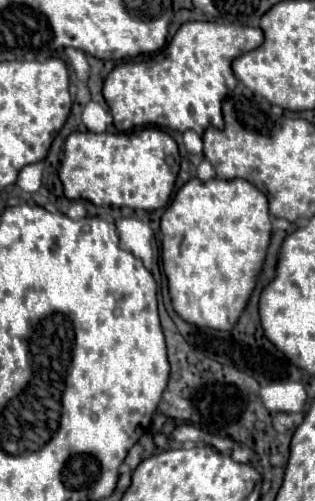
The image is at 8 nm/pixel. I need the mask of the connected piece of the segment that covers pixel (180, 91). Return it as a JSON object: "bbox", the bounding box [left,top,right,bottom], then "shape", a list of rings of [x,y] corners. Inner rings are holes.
{"bbox":[102,21,264,135],"shape":[[[190,21],[184,23],[170,45],[162,49],[160,53],[134,61],[134,63],[122,63],[112,69],[112,73],[104,81],[102,95],[110,107],[110,113],[114,117],[114,127],[118,131],[128,131],[132,127],[140,125],[156,125],[156,127],[166,127],[166,129],[176,129],[176,131],[196,131],[202,135],[208,127],[222,129],[224,119],[222,119],[222,103],[228,99],[236,85],[238,79],[232,73],[232,61],[240,57],[246,51],[258,49],[264,41],[262,29],[252,29],[252,27],[240,27],[240,25],[216,25],[210,21]]]}

